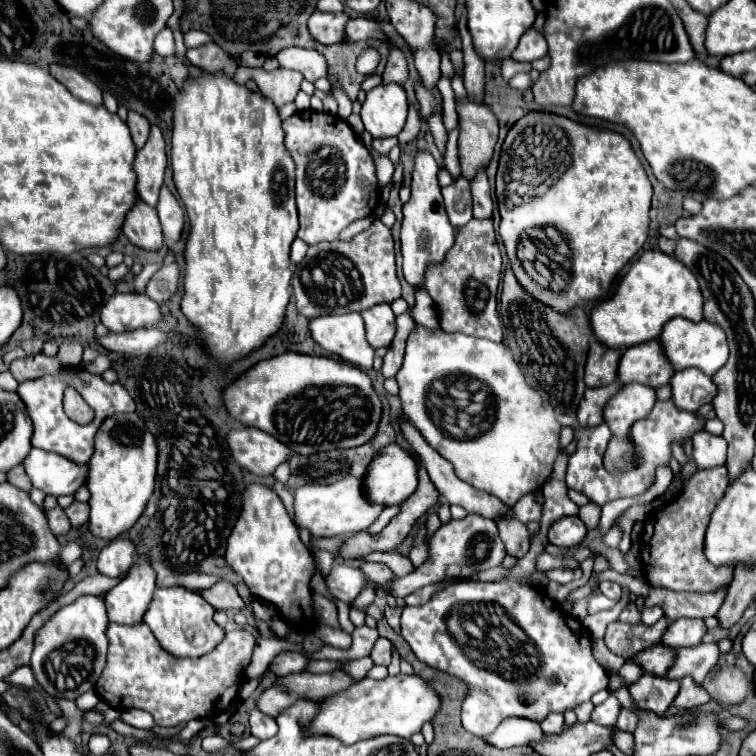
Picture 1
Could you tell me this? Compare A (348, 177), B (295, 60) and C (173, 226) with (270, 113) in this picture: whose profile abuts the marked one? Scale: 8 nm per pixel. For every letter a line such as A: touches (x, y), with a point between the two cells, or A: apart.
A: touches (295, 176)
B: apart
C: touches (183, 206)

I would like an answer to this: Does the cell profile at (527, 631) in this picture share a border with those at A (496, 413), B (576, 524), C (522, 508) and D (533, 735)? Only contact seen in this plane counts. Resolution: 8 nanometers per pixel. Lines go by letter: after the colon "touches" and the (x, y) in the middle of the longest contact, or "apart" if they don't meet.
A: touches (551, 470)
B: touches (554, 521)
C: touches (541, 513)
D: touches (512, 716)

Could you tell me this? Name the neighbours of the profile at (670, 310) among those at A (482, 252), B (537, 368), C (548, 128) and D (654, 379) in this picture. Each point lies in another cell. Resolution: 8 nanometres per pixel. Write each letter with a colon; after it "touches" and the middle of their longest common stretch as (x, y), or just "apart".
A: apart
B: touches (590, 325)
C: touches (624, 269)
D: touches (640, 343)

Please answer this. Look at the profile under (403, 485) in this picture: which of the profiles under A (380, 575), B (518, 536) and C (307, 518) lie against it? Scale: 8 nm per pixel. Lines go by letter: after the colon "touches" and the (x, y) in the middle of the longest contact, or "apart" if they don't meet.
A: apart
B: apart
C: touches (368, 500)

